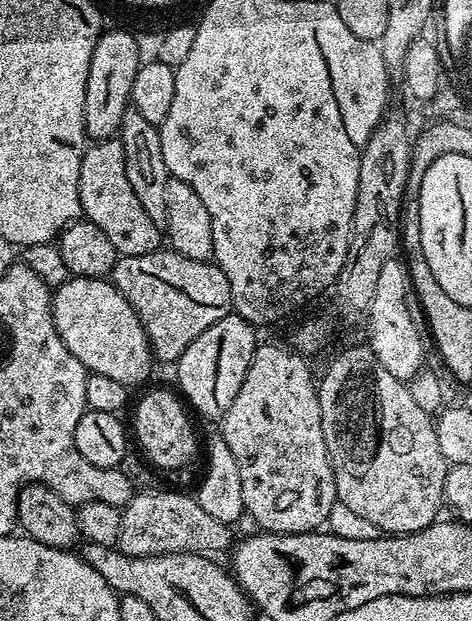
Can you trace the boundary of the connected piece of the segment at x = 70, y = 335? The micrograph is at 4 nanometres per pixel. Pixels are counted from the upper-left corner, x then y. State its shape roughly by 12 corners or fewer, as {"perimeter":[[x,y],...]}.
{"perimeter":[[108,278],[52,292],[63,345],[136,388],[155,368],[137,310]]}

